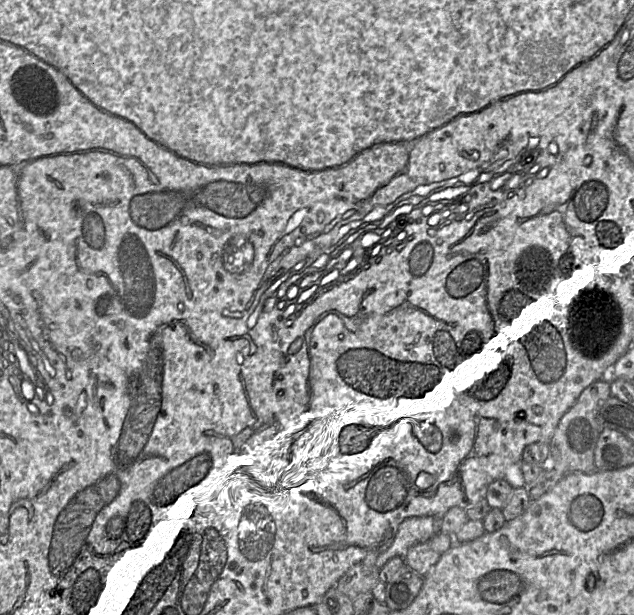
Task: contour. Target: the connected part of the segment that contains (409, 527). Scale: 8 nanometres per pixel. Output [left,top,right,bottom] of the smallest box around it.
[375,516,435,569]

